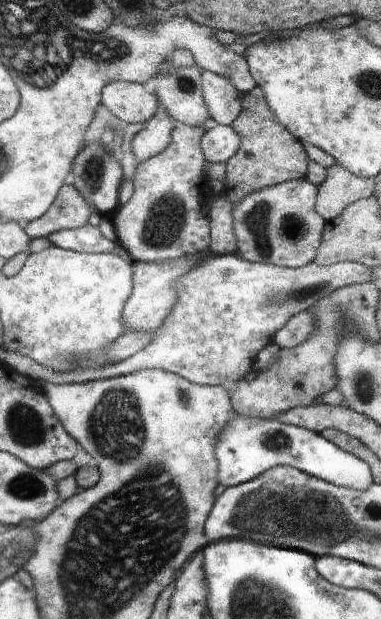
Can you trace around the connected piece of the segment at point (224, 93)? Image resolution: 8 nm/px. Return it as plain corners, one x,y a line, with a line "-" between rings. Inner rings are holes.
202,70
202,94
213,124
231,126
242,110
242,95
229,78

